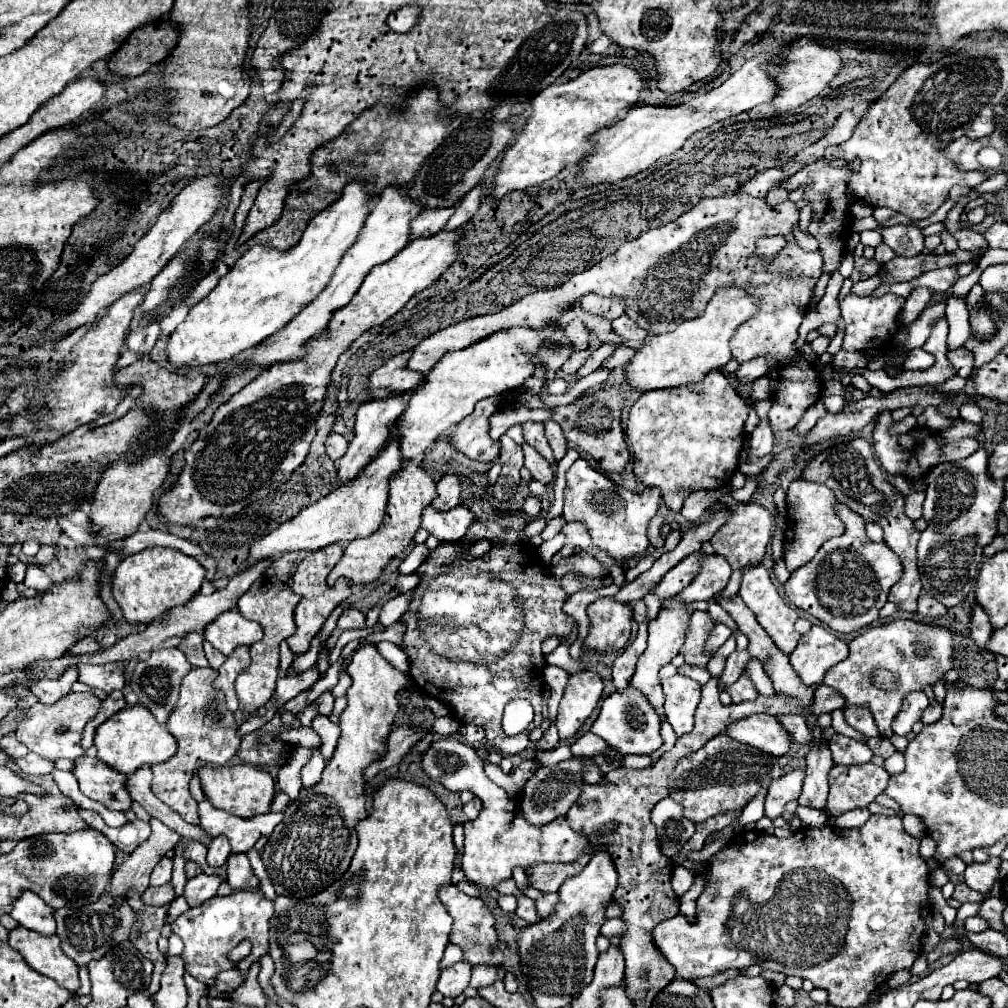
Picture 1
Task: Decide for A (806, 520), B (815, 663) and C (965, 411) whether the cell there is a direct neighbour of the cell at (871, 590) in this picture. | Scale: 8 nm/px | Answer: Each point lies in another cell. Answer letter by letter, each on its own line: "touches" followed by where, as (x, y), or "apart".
A: touches (828, 539)
B: touches (830, 629)
C: apart

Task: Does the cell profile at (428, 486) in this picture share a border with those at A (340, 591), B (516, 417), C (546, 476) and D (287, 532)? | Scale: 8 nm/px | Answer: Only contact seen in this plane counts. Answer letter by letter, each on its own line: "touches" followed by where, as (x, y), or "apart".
A: touches (333, 567)
B: apart
C: apart
D: touches (385, 510)

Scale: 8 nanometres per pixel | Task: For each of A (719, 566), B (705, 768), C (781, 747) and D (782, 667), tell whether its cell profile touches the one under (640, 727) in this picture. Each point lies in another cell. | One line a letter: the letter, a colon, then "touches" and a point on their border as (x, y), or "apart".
A: apart
B: apart
C: apart
D: apart

